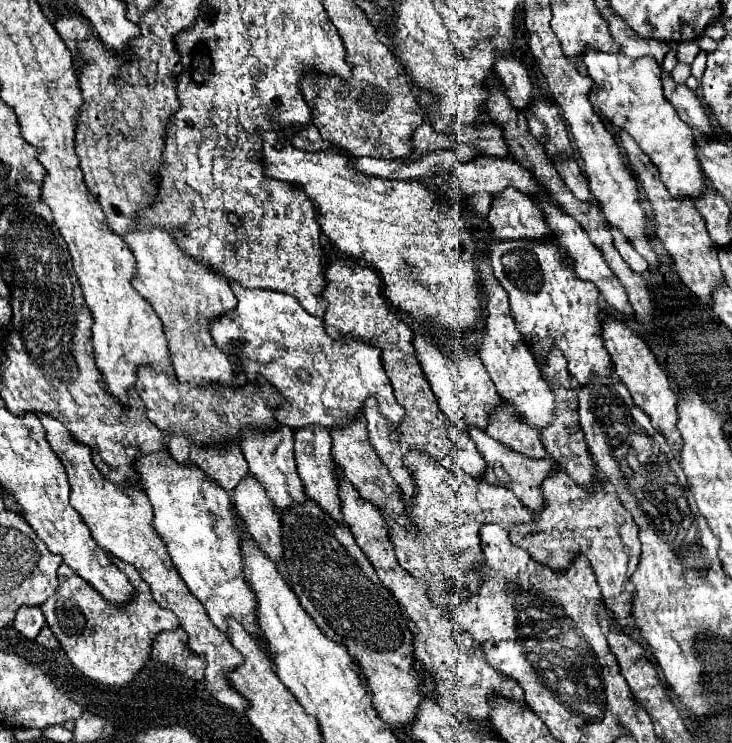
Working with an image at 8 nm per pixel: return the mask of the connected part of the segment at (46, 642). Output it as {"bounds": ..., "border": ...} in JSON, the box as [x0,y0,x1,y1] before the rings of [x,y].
{"bounds":[35,626,59,650],"border":[[[43,626],[43,628],[41,628],[41,632],[37,634],[35,642],[37,642],[39,646],[43,646],[43,648],[49,648],[49,650],[55,650],[55,648],[59,648],[59,644],[57,644],[57,638],[53,636],[53,632],[49,632],[49,628],[47,628],[47,626]]]}

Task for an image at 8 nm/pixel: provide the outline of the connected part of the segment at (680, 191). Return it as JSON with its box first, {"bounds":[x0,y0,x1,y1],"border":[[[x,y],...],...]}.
{"bounds":[583,50,709,198],"border":[[[587,50],[583,54],[587,74],[595,80],[589,100],[595,112],[617,128],[631,134],[641,150],[659,168],[661,180],[673,198],[699,198],[707,192],[709,182],[697,154],[693,130],[677,116],[675,108],[665,100],[661,86],[661,66],[651,56],[631,60],[625,54],[605,54]]]}

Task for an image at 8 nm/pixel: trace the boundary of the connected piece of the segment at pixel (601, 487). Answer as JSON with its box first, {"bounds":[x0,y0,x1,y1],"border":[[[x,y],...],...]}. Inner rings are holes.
{"bounds":[509,472,641,628],"border":[[[565,472],[551,474],[551,478],[543,482],[545,508],[535,514],[533,524],[513,526],[509,538],[515,546],[529,552],[533,560],[549,566],[553,572],[565,572],[577,554],[587,556],[597,572],[597,582],[601,584],[607,608],[623,628],[631,628],[631,600],[635,596],[631,574],[637,570],[641,556],[637,524],[633,524],[631,514],[617,500],[609,482],[595,484],[593,488],[595,492],[587,494],[587,490],[577,486]],[[525,528],[533,528],[533,532],[525,532]]]}

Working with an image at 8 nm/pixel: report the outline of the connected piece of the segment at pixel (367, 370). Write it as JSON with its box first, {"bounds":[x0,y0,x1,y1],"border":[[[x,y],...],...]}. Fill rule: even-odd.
{"bounds":[213,284,405,442],"border":[[[231,284],[233,294],[237,296],[239,304],[229,316],[223,316],[213,326],[213,340],[217,340],[219,348],[225,348],[227,354],[235,356],[245,370],[245,376],[251,384],[261,386],[261,380],[271,384],[287,402],[277,410],[277,422],[289,426],[293,432],[307,426],[323,426],[323,428],[345,428],[353,424],[363,414],[363,402],[373,396],[377,400],[379,412],[391,424],[391,442],[399,440],[397,426],[405,416],[405,410],[395,402],[393,388],[385,374],[381,352],[375,346],[365,344],[363,340],[347,340],[345,344],[333,340],[321,322],[321,318],[313,318],[307,314],[293,296],[273,292],[273,290],[257,290],[257,288],[243,288],[241,284]],[[233,340],[239,340],[239,346],[231,346]]]}

